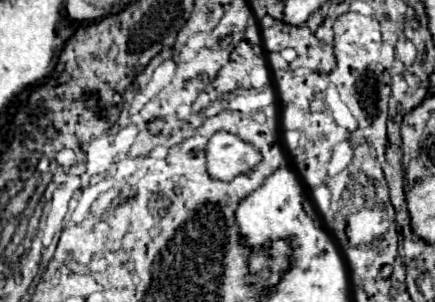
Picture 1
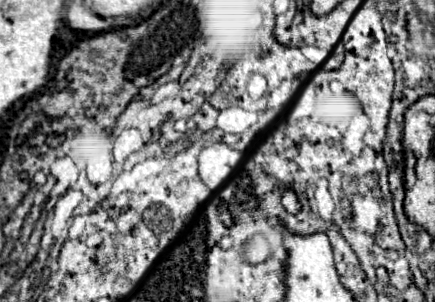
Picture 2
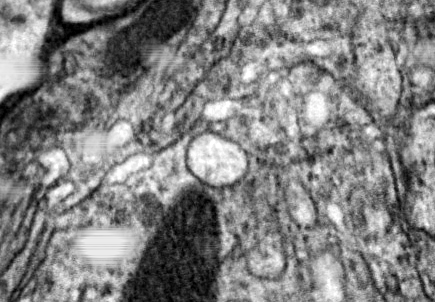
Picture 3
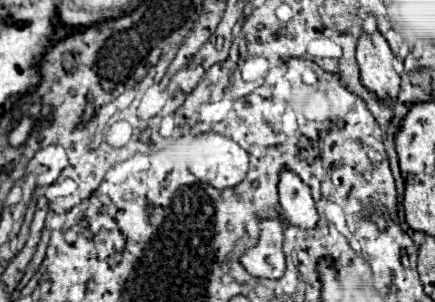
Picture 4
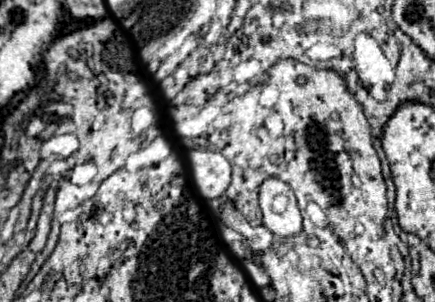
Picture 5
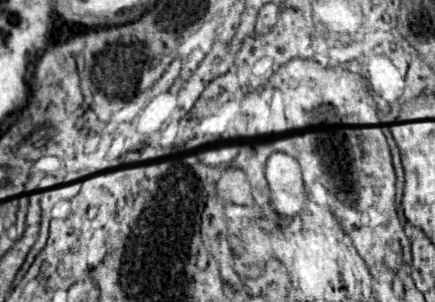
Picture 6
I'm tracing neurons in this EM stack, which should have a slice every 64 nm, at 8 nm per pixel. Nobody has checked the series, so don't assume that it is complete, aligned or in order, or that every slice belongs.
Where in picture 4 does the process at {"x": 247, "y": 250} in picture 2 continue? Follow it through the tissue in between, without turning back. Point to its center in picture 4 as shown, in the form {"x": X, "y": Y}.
{"x": 266, "y": 260}

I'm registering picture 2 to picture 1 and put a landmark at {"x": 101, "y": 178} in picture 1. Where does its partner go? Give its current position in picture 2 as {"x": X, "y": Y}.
{"x": 100, "y": 192}

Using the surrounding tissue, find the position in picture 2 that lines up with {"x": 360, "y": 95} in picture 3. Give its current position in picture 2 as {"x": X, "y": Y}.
{"x": 350, "y": 87}

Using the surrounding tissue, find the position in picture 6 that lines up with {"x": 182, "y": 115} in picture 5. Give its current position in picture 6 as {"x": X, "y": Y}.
{"x": 211, "y": 109}

